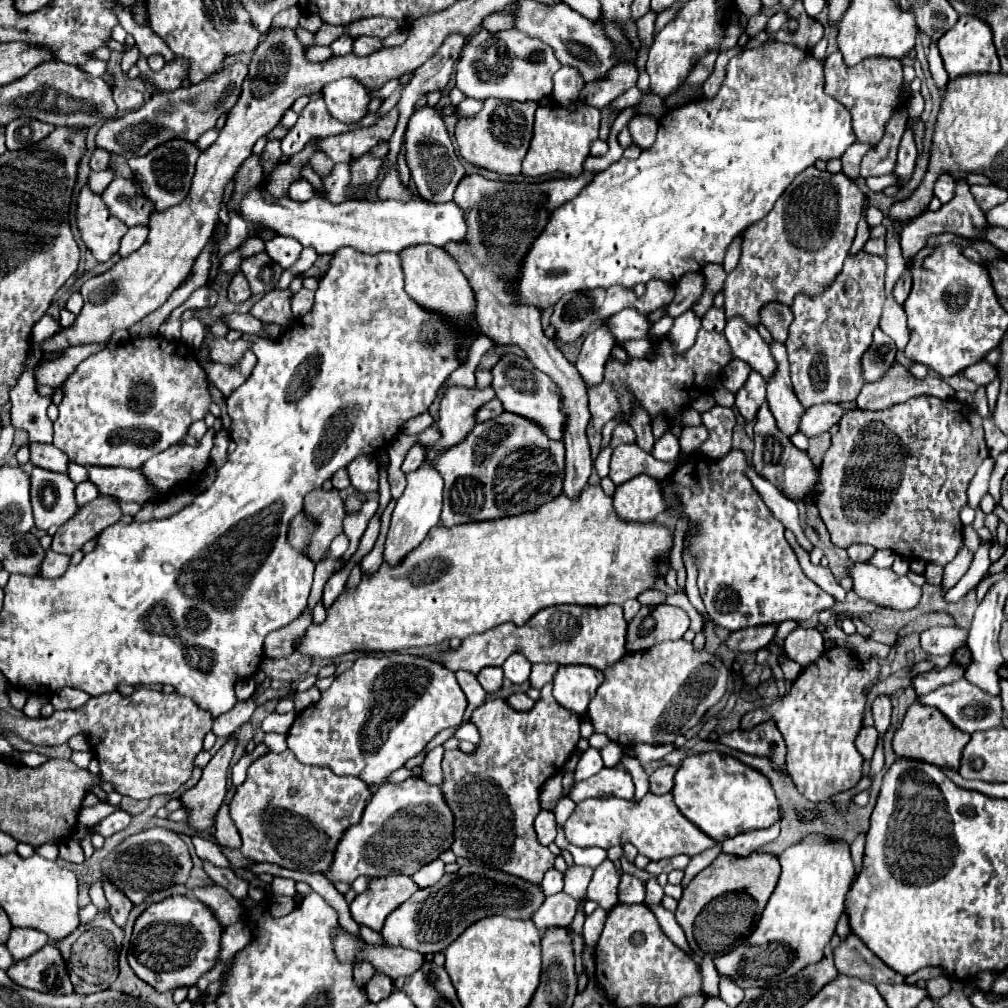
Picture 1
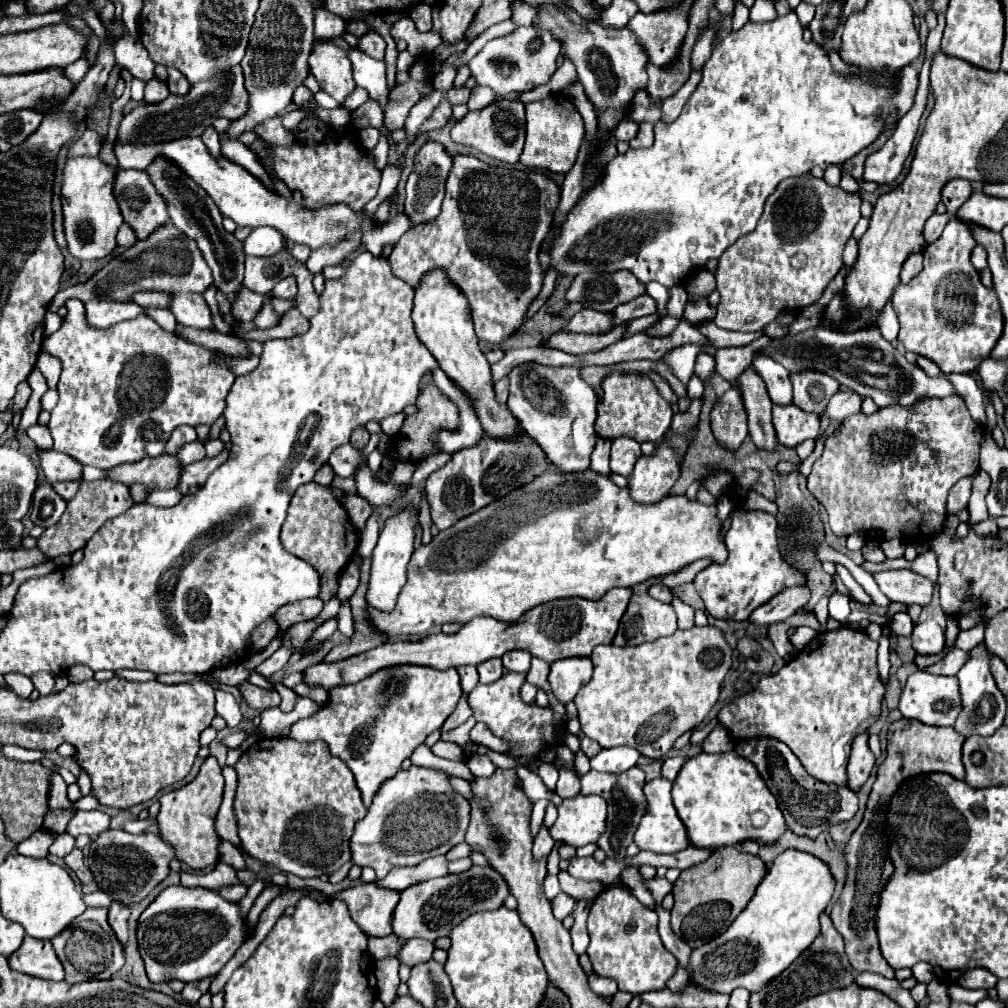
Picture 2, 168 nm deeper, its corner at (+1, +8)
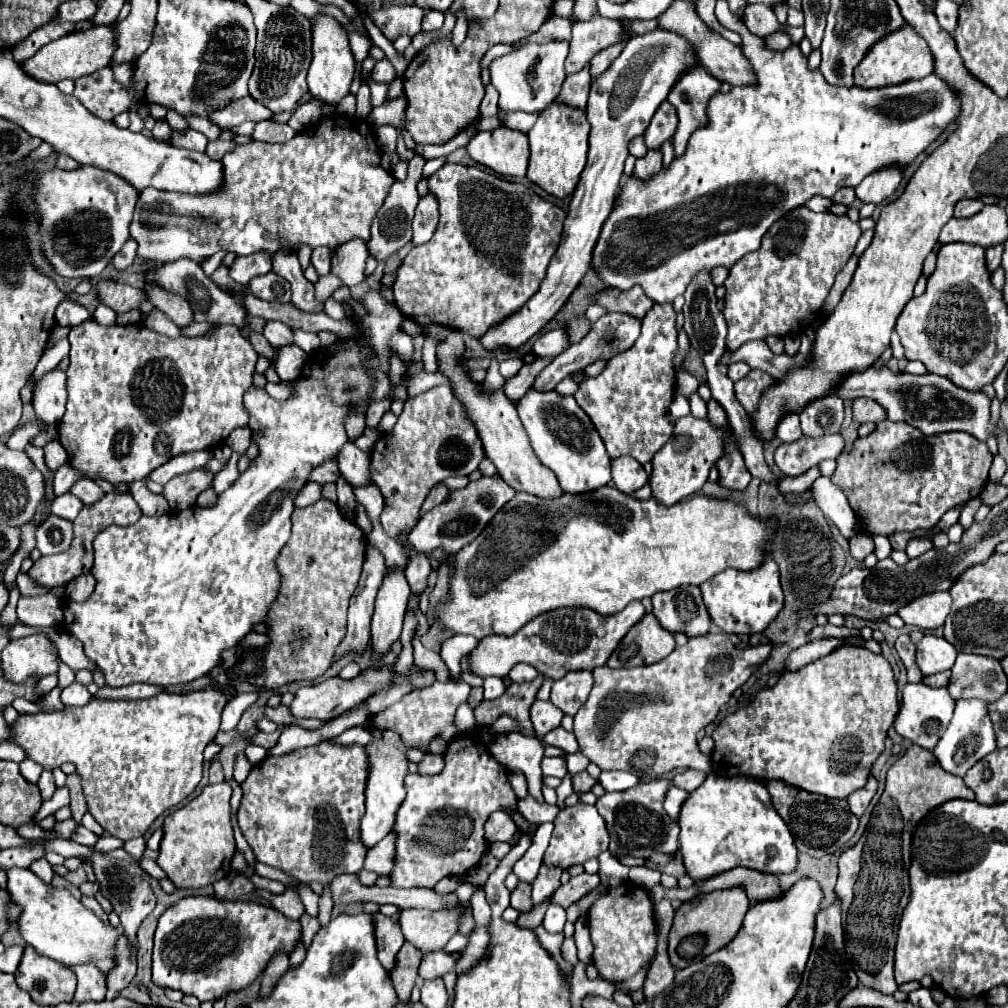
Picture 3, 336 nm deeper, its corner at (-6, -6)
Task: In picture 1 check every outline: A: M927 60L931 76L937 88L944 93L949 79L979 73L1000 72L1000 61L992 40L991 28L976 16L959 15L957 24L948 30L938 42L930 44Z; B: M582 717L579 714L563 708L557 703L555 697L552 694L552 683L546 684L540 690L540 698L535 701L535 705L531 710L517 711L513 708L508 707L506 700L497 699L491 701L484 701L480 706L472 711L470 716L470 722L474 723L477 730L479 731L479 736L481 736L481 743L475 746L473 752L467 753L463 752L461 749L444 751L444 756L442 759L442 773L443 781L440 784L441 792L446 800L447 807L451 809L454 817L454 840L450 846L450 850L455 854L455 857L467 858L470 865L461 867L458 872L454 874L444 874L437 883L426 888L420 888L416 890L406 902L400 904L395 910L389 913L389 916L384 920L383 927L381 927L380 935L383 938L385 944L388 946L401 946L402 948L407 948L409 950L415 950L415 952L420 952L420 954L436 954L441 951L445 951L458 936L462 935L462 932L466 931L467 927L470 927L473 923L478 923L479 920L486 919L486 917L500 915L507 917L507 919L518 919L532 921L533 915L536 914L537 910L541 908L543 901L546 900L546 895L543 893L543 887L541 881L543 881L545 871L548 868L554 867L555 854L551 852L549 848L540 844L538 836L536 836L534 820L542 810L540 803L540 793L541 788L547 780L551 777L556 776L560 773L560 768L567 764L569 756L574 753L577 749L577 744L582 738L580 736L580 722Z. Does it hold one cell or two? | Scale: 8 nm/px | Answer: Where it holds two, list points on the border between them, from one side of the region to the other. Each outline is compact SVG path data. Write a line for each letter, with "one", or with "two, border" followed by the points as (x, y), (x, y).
A: two, border (935, 42), (943, 67), (949, 78)
B: two, border (470, 865), (482, 864), (493, 866), (501, 871), (523, 877), (540, 885)

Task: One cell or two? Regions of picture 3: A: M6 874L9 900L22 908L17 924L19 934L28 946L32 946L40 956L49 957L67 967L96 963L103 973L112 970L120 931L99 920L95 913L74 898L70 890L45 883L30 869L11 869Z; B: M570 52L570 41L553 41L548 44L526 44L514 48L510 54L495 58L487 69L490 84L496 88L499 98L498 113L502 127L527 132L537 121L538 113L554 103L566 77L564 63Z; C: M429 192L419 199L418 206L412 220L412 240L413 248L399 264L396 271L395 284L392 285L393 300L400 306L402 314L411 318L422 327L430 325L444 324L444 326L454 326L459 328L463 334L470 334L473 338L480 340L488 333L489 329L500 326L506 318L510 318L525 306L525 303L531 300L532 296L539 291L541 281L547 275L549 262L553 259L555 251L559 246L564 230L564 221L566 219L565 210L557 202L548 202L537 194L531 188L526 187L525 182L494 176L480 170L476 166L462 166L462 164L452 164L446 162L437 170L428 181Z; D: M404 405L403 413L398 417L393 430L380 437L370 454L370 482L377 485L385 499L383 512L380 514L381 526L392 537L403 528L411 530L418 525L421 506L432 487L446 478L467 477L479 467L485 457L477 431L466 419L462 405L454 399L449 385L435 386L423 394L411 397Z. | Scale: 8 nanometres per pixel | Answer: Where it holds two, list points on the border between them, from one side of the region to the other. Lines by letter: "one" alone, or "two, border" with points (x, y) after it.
A: one
B: two, border (500, 111), (520, 110), (537, 113)
C: two, border (429, 191), (435, 195), (438, 204), (438, 223), (427, 241), (414, 246)
D: one

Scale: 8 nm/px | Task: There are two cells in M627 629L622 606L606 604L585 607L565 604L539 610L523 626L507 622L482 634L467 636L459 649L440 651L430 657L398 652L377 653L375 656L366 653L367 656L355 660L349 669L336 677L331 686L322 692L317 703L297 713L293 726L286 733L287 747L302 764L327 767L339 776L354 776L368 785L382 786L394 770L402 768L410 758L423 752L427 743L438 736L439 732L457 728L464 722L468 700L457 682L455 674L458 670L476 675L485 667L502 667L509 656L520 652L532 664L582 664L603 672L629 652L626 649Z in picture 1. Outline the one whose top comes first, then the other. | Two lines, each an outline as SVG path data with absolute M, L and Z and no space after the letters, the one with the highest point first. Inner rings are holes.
M568 604L549 606L536 612L523 626L507 622L482 634L467 636L459 649L440 651L430 656L430 660L440 662L443 667L450 668L455 673L466 670L476 675L485 667L502 667L509 656L520 652L532 664L582 664L603 672L629 652L626 649L627 629L623 607L616 604L589 607Z
M398 652L366 654L337 676L317 703L297 713L293 726L286 733L286 743L302 764L327 767L339 776L354 776L368 785L382 786L394 770L423 752L439 732L459 727L464 722L468 700L457 682L456 673L430 657Z

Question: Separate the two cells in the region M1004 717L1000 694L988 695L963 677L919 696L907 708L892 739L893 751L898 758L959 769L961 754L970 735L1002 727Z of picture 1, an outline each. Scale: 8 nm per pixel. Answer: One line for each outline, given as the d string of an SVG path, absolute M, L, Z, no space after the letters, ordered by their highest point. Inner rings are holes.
M965 677L941 686L931 693L921 695L917 699L928 707L937 708L956 728L959 728L959 731L967 732L970 735L1002 727L1002 721L1005 717L1001 695L988 695L981 688L975 687L975 684L971 684Z
M916 699L903 714L892 740L893 751L898 758L959 769L961 754L970 740L970 734L959 731L937 708L928 707Z

